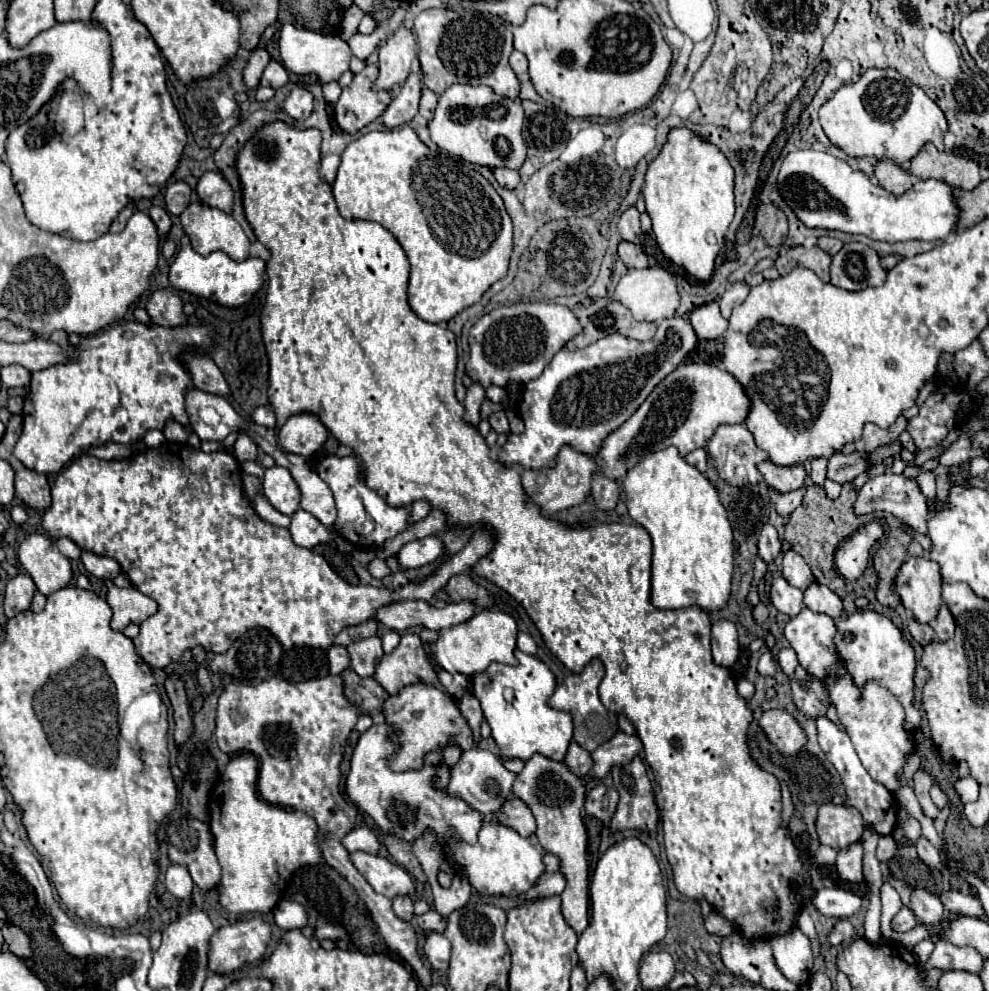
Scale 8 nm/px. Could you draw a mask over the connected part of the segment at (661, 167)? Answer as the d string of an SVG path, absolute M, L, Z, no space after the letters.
M673 127L659 155L649 163L643 199L653 221L653 235L663 255L681 265L689 275L707 281L725 231L735 215L733 167L727 157L689 127Z

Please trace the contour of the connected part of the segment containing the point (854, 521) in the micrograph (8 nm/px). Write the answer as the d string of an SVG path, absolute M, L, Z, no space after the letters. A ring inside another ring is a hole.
M845 483L843 485L843 491L837 499L827 499L827 493L823 487L815 487L815 485L809 485L807 487L807 493L803 497L803 503L801 507L797 507L793 513L791 513L791 519L789 523L785 525L785 541L791 543L791 547L801 553L805 557L805 561L809 563L817 583L823 583L827 585L829 589L833 589L839 597L843 597L843 577L835 571L835 563L833 563L833 555L839 547L839 543L843 543L847 539L847 535L851 535L851 527L861 527L869 521L883 521L887 525L887 535L889 539L891 537L899 537L899 551L895 551L895 559L897 559L897 567L903 563L905 559L905 553L907 553L907 547L911 543L911 535L903 529L903 521L895 519L891 513L885 513L885 511L877 511L877 513L869 513L869 515L855 515L853 511L853 503L859 495L859 489L853 487L853 483ZM817 549L827 549L825 553L823 551L817 551Z

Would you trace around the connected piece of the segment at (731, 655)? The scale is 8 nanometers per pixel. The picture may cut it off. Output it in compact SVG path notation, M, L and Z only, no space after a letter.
M719 619L713 623L711 649L713 649L713 661L717 665L731 667L737 661L739 643L737 643L737 627L733 621Z

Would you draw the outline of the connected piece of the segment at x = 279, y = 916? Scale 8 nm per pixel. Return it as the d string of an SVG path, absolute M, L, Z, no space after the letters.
M283 899L273 909L273 913L275 913L275 925L285 929L285 931L301 929L307 923L307 911L299 903L289 901L289 899Z

